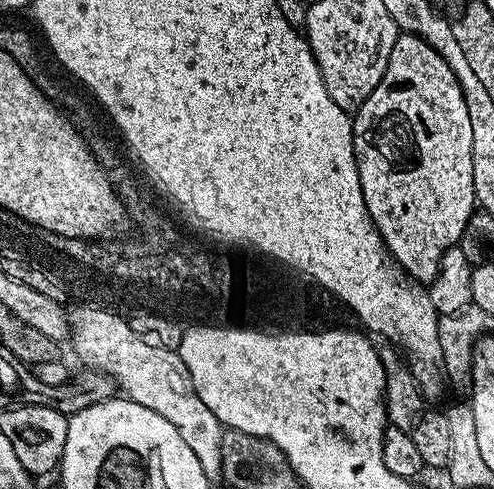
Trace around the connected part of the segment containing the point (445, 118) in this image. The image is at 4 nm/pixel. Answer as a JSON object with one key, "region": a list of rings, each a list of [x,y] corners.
{"region":[[[404,32],[398,33],[395,48],[391,48],[387,72],[383,72],[383,80],[379,80],[375,92],[371,92],[371,96],[367,96],[364,104],[357,107],[355,111],[355,117],[353,118],[353,151],[359,168],[359,184],[363,188],[365,207],[379,232],[379,236],[383,240],[383,244],[389,250],[389,255],[393,257],[395,262],[400,264],[401,269],[414,282],[418,284],[432,282],[434,276],[439,272],[439,264],[441,263],[441,257],[445,255],[445,251],[452,246],[458,245],[465,238],[465,229],[469,223],[469,218],[475,213],[477,197],[475,196],[473,169],[471,168],[471,120],[467,116],[467,100],[463,100],[459,80],[455,76],[455,72],[451,72],[447,60],[443,60],[443,56],[439,56],[439,52],[435,52],[435,48],[431,48],[431,44],[419,40],[419,36]]]}

